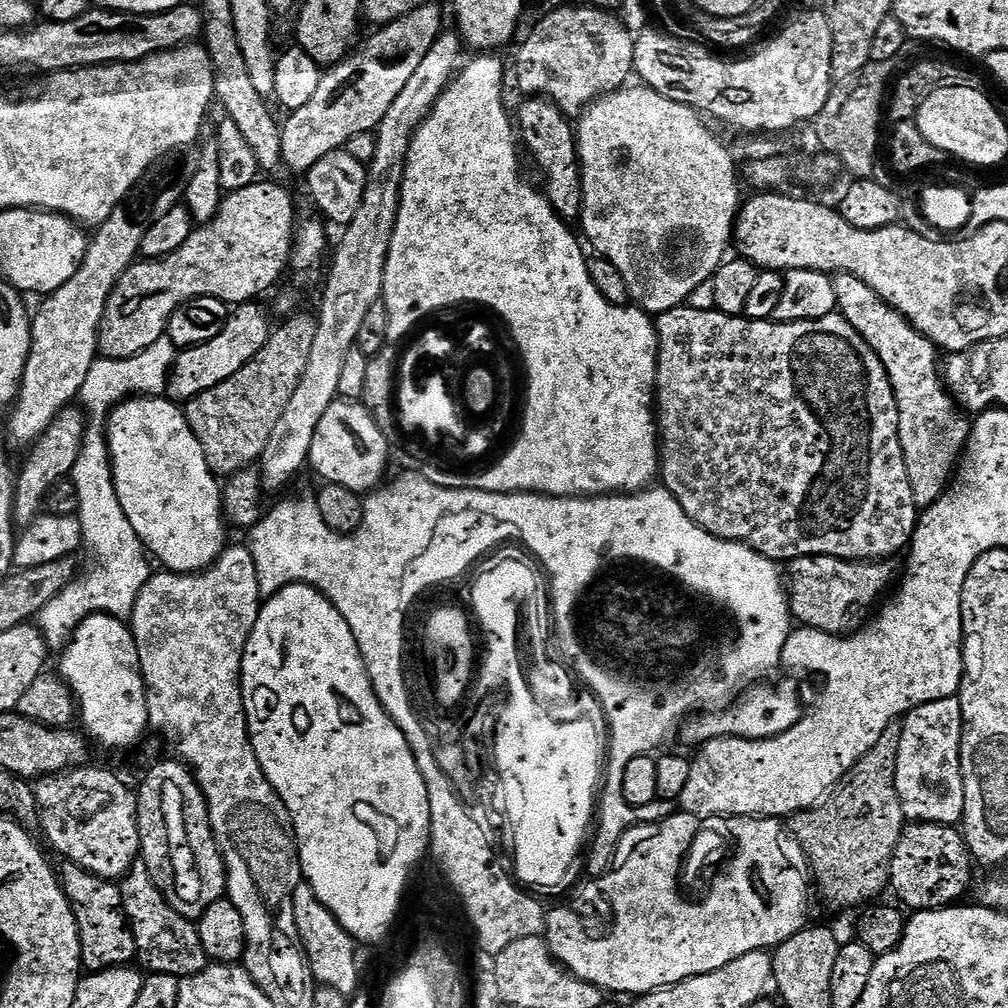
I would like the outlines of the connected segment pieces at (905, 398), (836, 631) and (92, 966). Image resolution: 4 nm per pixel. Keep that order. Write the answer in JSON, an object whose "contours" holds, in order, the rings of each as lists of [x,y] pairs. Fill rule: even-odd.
{"contours":[[[[841,273],[833,277],[832,285],[839,315],[850,322],[852,328],[878,354],[891,378],[899,407],[899,444],[907,463],[912,497],[918,508],[928,507],[941,496],[951,481],[971,436],[971,421],[963,415],[956,417],[957,409],[951,393],[942,383],[940,365],[936,360],[938,350],[932,341],[913,330],[895,308],[889,307],[861,279]]],[[[830,555],[800,556],[789,561],[787,568],[789,606],[793,619],[803,627],[818,629],[828,635],[841,635],[851,629],[850,624],[859,625],[860,618],[865,619],[873,611],[885,586],[892,584],[884,561],[842,560]]],[[[73,867],[70,903],[80,931],[80,955],[89,973],[105,972],[108,968],[123,968],[137,959],[136,940],[131,934],[122,907],[119,887],[113,881],[102,880],[83,868]]]]}

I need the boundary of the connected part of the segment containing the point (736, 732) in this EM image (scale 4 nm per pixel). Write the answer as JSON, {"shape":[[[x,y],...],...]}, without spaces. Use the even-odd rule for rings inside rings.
{"shape":[[[784,684],[778,685],[777,688],[758,687],[752,686],[732,708],[724,712],[705,711],[689,719],[683,725],[685,738],[696,744],[695,746],[703,746],[710,740],[719,740],[722,736],[737,736],[743,740],[768,740],[793,728],[802,715],[800,700],[796,697],[795,690]]]}

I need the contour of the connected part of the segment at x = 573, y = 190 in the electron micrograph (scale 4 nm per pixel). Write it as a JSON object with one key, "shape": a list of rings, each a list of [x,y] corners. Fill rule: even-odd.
{"shape":[[[546,98],[523,99],[517,110],[516,124],[522,140],[535,162],[546,172],[548,180],[544,192],[551,206],[566,222],[579,219],[582,209],[582,189],[575,129],[569,117]]]}

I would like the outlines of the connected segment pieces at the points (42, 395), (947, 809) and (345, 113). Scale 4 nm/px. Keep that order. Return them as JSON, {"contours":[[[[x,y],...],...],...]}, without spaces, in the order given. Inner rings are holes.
{"contours":[[[[125,205],[116,207],[111,212],[110,218],[95,229],[96,234],[95,236],[93,234],[89,241],[88,250],[79,270],[66,284],[60,286],[59,296],[43,299],[37,312],[35,309],[33,313],[31,350],[23,370],[16,403],[12,408],[14,412],[10,418],[9,437],[20,444],[28,446],[35,443],[37,437],[49,428],[53,418],[62,409],[69,407],[79,393],[83,402],[81,405],[88,406],[86,410],[89,420],[86,428],[101,428],[104,432],[107,431],[107,419],[111,415],[111,409],[118,403],[112,400],[112,396],[108,396],[108,392],[112,392],[112,384],[108,384],[112,376],[104,376],[104,372],[100,372],[100,368],[104,368],[104,358],[98,358],[100,324],[104,319],[105,306],[113,289],[116,288],[117,279],[139,257],[145,229],[142,224],[138,225],[137,218],[130,214],[127,208]]],[[[951,696],[923,704],[908,713],[902,720],[902,738],[896,759],[896,789],[900,795],[900,801],[910,807],[913,819],[920,822],[956,826],[961,823],[964,814],[964,784],[956,784],[956,772],[948,772],[948,780],[952,780],[952,788],[948,788],[948,796],[920,796],[920,788],[916,788],[916,792],[912,792],[912,736],[916,736],[916,732],[928,732],[928,728],[932,728],[932,716],[944,720],[944,756],[948,756],[948,760],[952,760],[952,768],[956,768],[960,764],[960,740],[964,737],[966,721],[959,699]]],[[[432,2],[414,9],[410,14],[395,20],[394,23],[379,27],[364,44],[353,51],[346,59],[327,69],[321,77],[319,88],[310,102],[302,108],[291,111],[288,120],[281,127],[281,165],[293,175],[305,175],[326,154],[341,151],[348,142],[358,134],[375,131],[386,116],[394,99],[415,73],[416,69],[429,52],[430,43],[438,36],[442,14]]]]}

